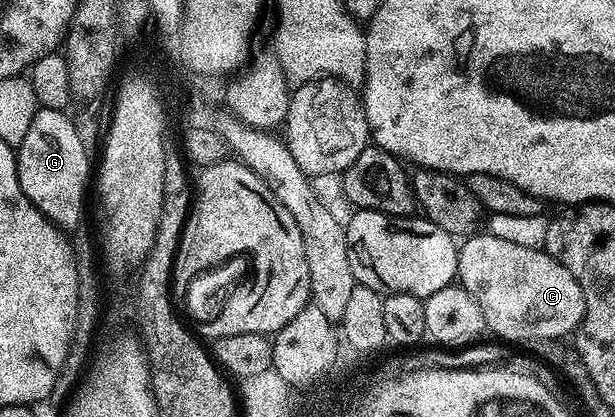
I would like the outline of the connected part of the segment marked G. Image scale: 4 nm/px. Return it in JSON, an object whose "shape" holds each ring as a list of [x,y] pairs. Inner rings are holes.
{"shape":[[[39,108],[22,142],[16,146],[18,178],[24,195],[43,215],[63,231],[69,231],[80,221],[84,211],[86,185],[92,175],[92,165],[84,141],[63,110]]]}

